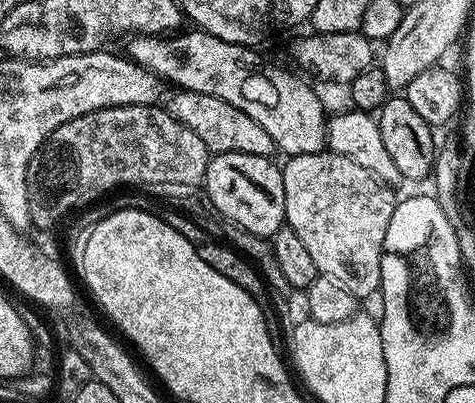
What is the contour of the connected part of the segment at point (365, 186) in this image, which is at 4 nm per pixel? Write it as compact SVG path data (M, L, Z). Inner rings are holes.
M339 153L296 155L287 162L281 166L285 224L300 235L321 276L344 283L355 299L375 296L382 283L384 235L396 204L393 192L360 163Z

